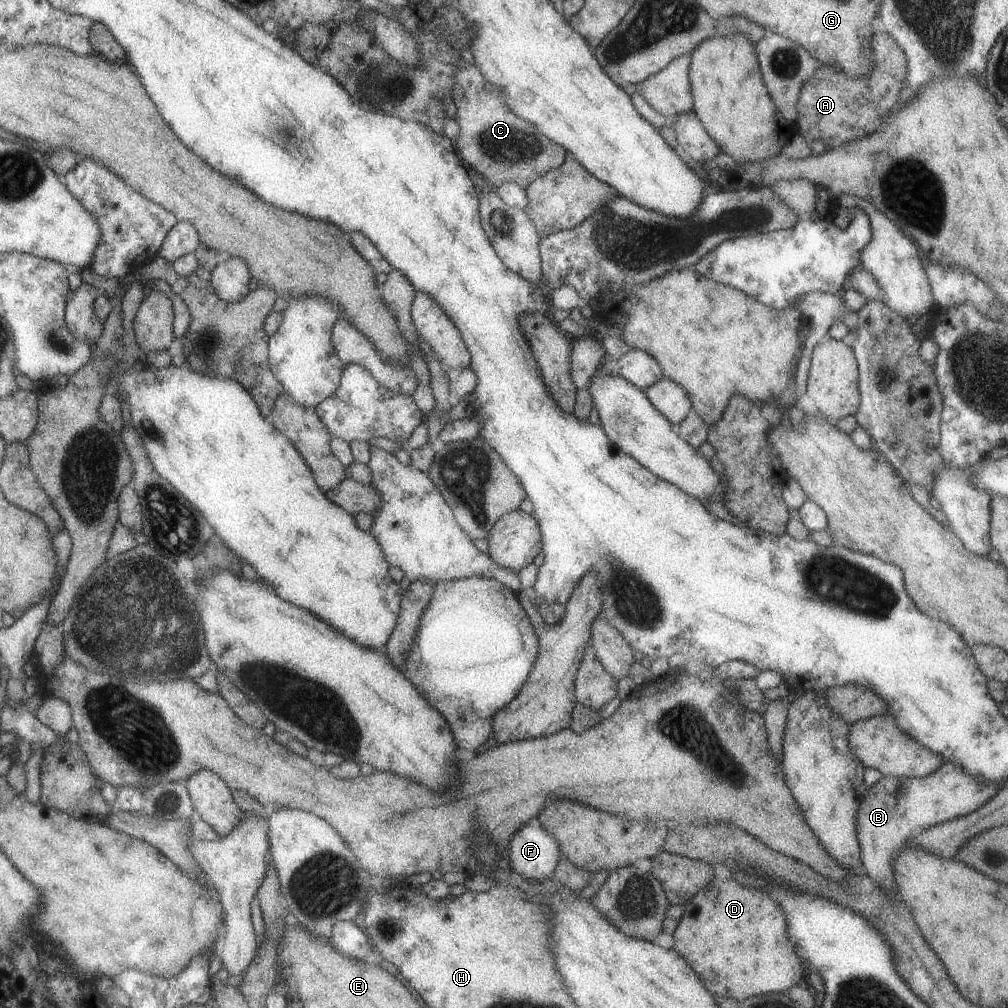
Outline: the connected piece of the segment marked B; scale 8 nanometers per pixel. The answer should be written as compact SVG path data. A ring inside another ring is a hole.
M943 762L937 770L922 777L881 777L873 786L864 792L859 800L856 824L856 837L860 848L860 862L867 871L867 876L880 887L886 890L886 895L892 898L897 891L892 864L902 847L907 844L909 838L915 832L929 828L933 825L941 824L943 821L956 819L981 806L987 802L1001 785L984 785L977 783L970 776L967 776L958 765Z

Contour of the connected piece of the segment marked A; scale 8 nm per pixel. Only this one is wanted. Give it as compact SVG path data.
M877 28L872 34L870 47L873 53L874 67L868 77L851 78L827 65L819 65L815 72L802 84L795 106L797 118L795 129L806 141L816 138L823 140L827 149L850 143L858 138L877 132L882 125L882 118L899 105L897 99L901 82L906 77L906 56L901 47L883 30Z

